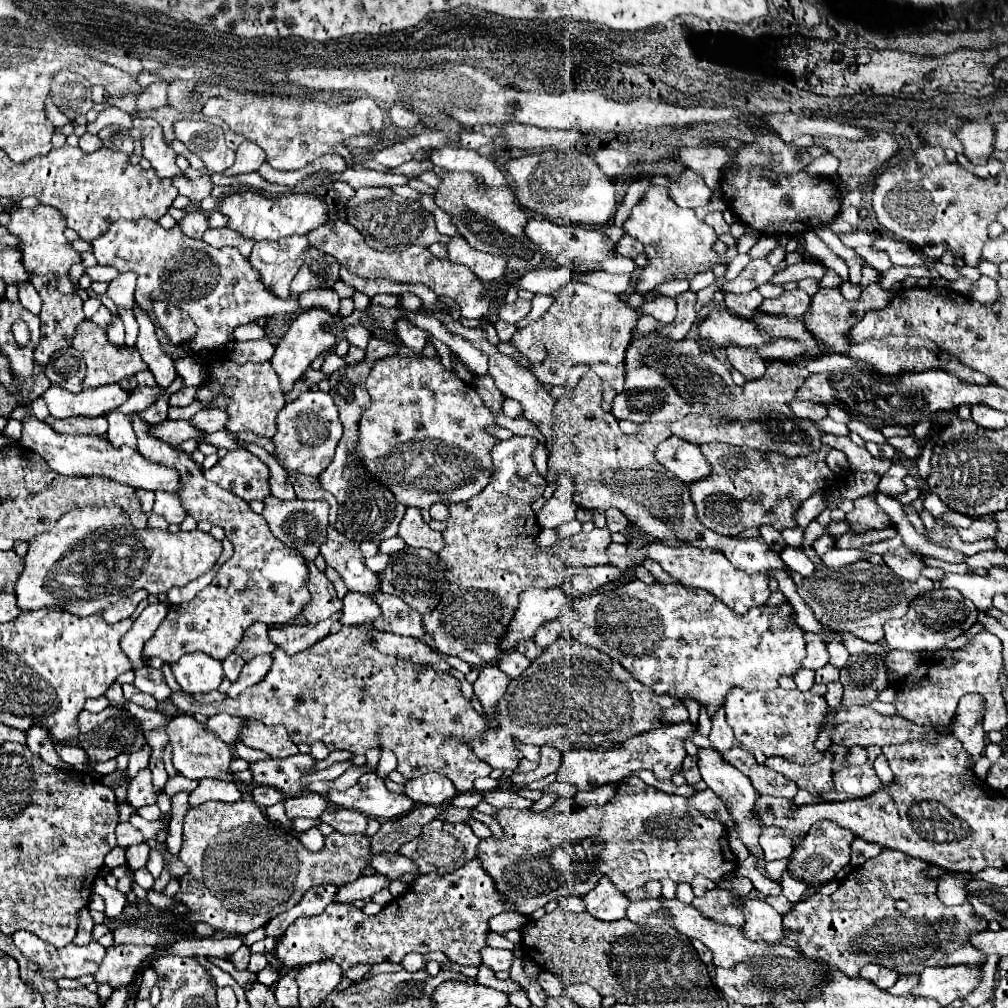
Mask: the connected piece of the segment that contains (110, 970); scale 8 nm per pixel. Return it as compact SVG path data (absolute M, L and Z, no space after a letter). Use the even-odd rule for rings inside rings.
M116 946L106 948L106 958L100 964L94 980L98 984L110 984L112 990L120 990L132 984L140 964L156 952L152 946Z

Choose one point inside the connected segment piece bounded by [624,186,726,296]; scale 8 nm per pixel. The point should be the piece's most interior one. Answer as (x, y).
(674, 240)

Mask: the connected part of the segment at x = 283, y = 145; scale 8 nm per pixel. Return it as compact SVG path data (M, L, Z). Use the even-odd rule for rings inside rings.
M230 90L222 96L210 98L202 112L206 118L218 116L222 118L232 132L242 134L248 142L258 144L266 152L266 162L274 170L298 170L304 168L308 162L316 160L318 156L326 152L334 152L332 146L340 144L346 138L362 136L362 134L378 134L384 128L384 110L372 100L372 98L358 98L354 102L342 102L342 104L330 104L322 100L304 100L302 104L296 100L288 100L274 94L262 94L262 92L250 92L250 90Z

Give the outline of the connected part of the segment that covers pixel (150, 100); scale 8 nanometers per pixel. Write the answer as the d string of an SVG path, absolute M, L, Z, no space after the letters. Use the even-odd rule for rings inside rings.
M156 82L152 84L144 94L140 94L136 101L136 109L141 111L148 111L168 105L168 84L166 82Z

